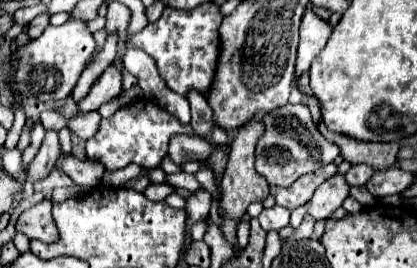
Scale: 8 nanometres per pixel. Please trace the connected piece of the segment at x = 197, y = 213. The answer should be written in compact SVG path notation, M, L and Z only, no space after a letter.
M198 189L190 197L186 197L186 227L204 221L208 217L212 199L214 199L212 193L206 189Z

